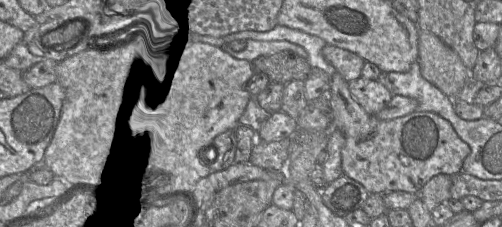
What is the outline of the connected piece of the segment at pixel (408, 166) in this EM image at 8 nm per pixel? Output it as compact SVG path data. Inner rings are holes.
M337 71L330 76L328 100L332 124L345 137L341 150L343 174L363 185L370 194L391 191L418 194L434 176L462 172L470 147L458 136L451 123L438 114L415 111L395 119L378 119L355 101L348 82Z

